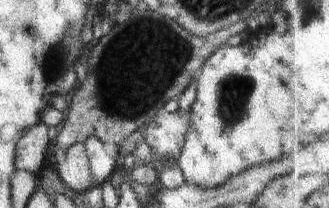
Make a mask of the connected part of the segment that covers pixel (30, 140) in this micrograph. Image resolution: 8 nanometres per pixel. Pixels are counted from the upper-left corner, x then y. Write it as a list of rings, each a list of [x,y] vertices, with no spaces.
[[[37,123],[30,127],[16,144],[16,170],[26,170],[35,176],[38,171],[43,171],[44,157],[48,150],[50,139],[48,138],[48,126],[44,123]]]

